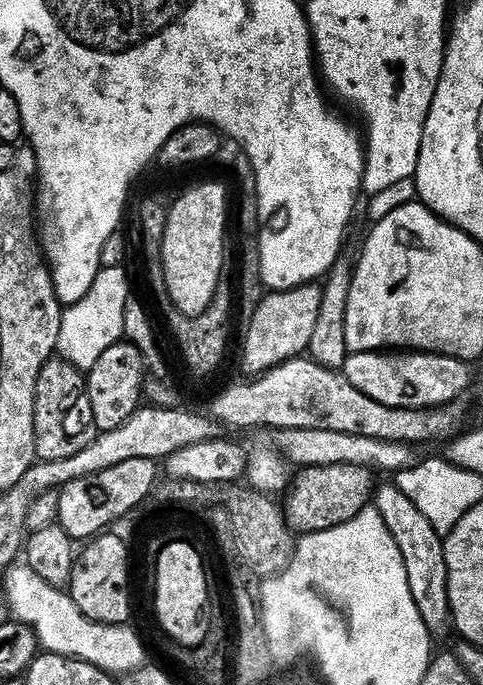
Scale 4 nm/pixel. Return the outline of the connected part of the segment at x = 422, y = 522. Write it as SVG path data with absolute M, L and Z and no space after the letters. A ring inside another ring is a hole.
M389 484L383 489L381 487L375 493L374 506L380 511L404 556L414 600L432 638L446 639L452 634L452 621L443 537L408 496L394 484Z

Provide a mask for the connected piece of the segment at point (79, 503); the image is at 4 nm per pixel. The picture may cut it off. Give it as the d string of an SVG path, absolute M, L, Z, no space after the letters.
M150 459L126 460L126 462L110 467L100 473L68 483L61 488L58 494L60 498L58 500L57 523L73 541L79 542L79 540L84 539L84 541L87 541L97 537L102 531L111 527L108 525L128 515L134 509L137 511L151 497L149 494L156 482L156 467L158 467L157 463Z

